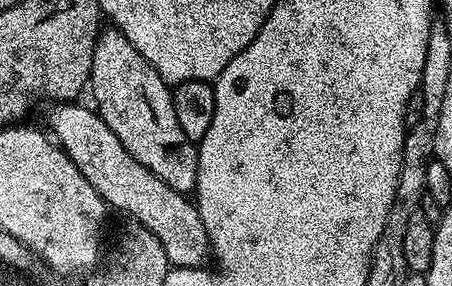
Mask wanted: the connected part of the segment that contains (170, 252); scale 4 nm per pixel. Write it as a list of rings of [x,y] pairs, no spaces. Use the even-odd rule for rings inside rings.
[[[74,100],[55,102],[48,107],[50,109],[50,127],[48,126],[48,129],[57,145],[73,161],[75,168],[79,168],[79,172],[83,172],[87,184],[91,184],[91,188],[95,188],[95,192],[99,192],[106,207],[113,209],[114,206],[115,209],[130,214],[129,218],[134,223],[155,234],[166,252],[167,260],[173,266],[205,266],[207,262],[205,257],[208,259],[211,251],[207,228],[203,228],[203,220],[197,211],[196,201],[192,197],[175,192],[175,188],[171,188],[171,184],[163,184],[163,180],[159,180],[159,176],[155,176],[155,172],[151,172],[151,168],[139,164],[139,160],[135,160],[135,156],[131,156],[131,152],[127,152],[127,148],[123,148],[123,144],[119,144],[119,136],[115,136],[115,132],[111,132],[111,128],[107,128],[107,124],[101,119],[101,115],[97,113],[96,109],[90,108],[88,105],[86,105],[87,107],[80,106],[81,104],[80,101]]]

